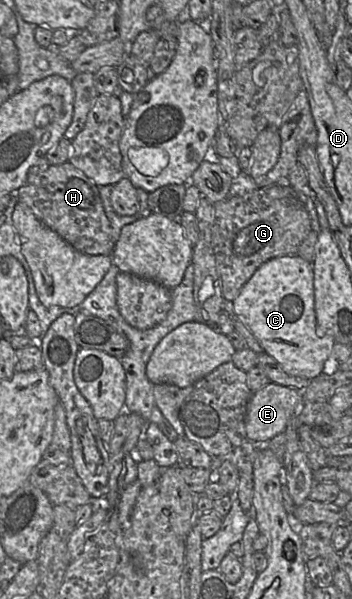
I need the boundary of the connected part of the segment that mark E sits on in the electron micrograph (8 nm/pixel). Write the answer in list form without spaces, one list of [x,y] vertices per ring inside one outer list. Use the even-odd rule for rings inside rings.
[[[268,383],[252,394],[246,409],[246,439],[256,445],[264,445],[286,429],[293,414],[303,405],[302,391]]]

